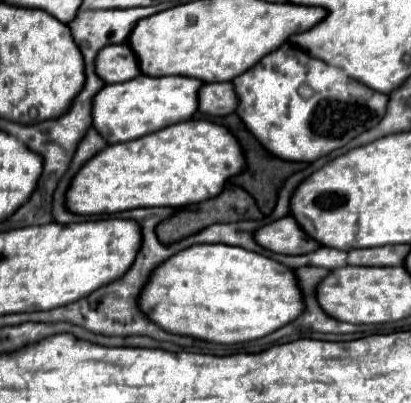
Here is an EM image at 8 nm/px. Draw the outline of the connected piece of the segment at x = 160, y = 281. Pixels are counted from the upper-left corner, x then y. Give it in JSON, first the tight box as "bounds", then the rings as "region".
{"bounds":[141,244,305,344],"region":[[[197,244],[163,262],[141,292],[141,310],[163,330],[217,344],[263,338],[305,312],[293,268],[227,244]]]}

